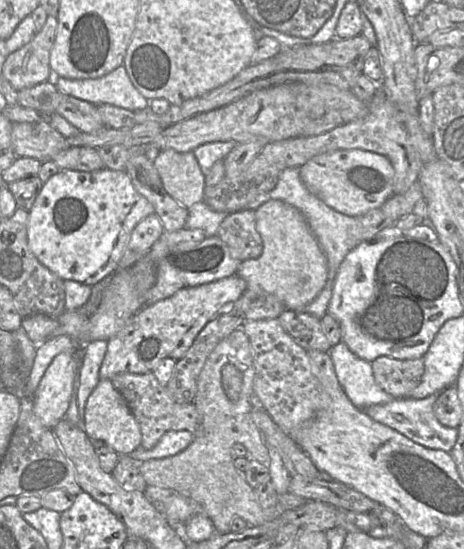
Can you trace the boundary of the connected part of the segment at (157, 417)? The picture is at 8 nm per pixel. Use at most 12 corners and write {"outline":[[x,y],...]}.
{"outline":[[152,372],[111,381],[139,424],[141,449],[166,432],[195,435],[194,403],[177,403]]}

